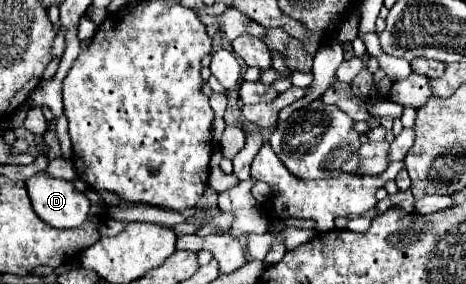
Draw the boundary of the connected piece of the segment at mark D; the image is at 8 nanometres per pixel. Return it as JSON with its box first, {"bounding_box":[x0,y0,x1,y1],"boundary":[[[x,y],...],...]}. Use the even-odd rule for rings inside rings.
{"bounding_box":[26,173,90,229],"boundary":[[[36,173],[26,187],[38,217],[56,229],[78,229],[90,215],[90,201],[70,181]]]}

